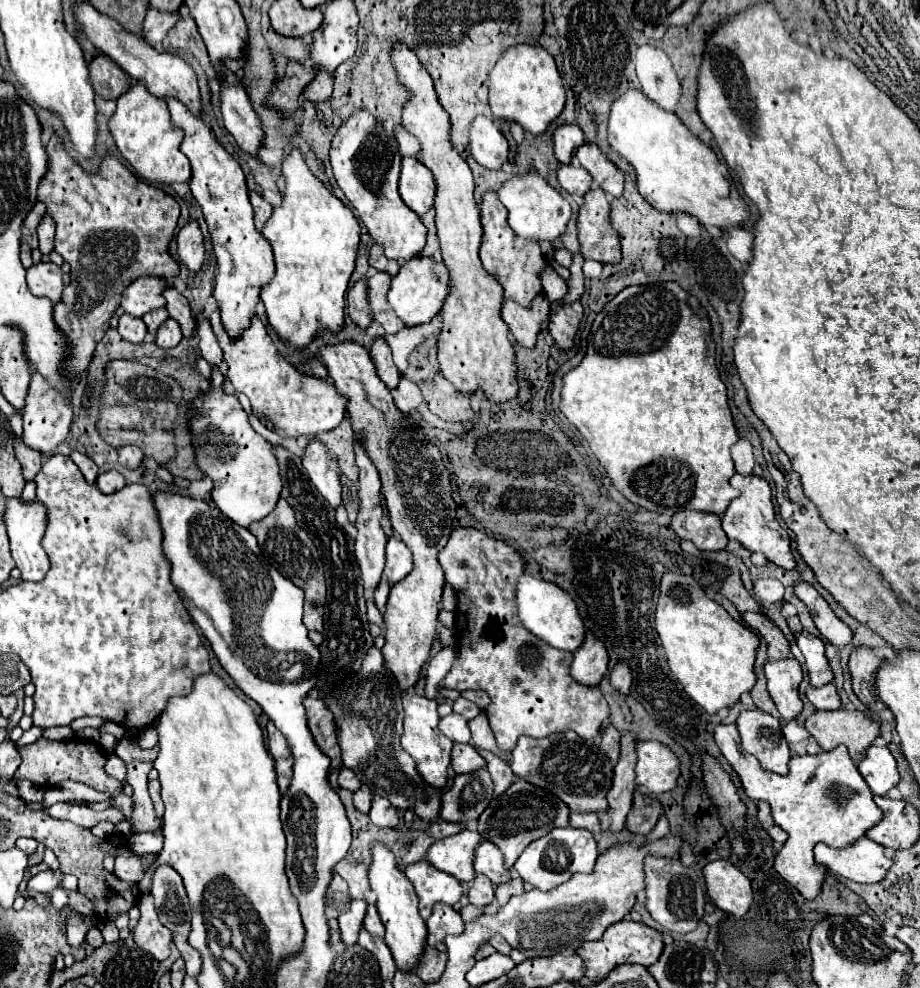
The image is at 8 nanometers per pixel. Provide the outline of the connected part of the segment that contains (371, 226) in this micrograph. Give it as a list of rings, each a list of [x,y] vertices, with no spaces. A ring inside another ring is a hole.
[[[366,109],[352,113],[336,131],[330,145],[330,163],[338,187],[366,225],[370,237],[384,247],[384,253],[398,263],[406,263],[426,245],[426,227],[420,217],[406,207],[398,193],[400,149],[394,133],[388,133],[382,123]]]

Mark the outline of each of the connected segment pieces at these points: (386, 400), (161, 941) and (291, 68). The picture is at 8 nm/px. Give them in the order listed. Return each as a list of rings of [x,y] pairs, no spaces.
[[[328,345],[320,355],[330,379],[334,379],[334,387],[348,399],[346,411],[354,435],[364,435],[364,449],[378,469],[392,527],[408,545],[414,559],[414,569],[400,583],[394,583],[384,611],[384,667],[396,677],[400,693],[404,693],[416,685],[422,665],[430,657],[432,643],[438,637],[436,623],[444,591],[444,571],[438,563],[438,553],[448,543],[456,517],[450,469],[444,465],[440,449],[436,449],[424,433],[418,433],[420,427],[414,421],[410,425],[410,415],[404,415],[396,407],[390,389],[380,381],[372,359],[362,345]]]
[[[150,893],[144,895],[142,899],[142,907],[140,907],[140,919],[132,931],[132,939],[136,941],[136,945],[144,951],[148,951],[150,955],[154,955],[158,961],[168,959],[170,955],[170,945],[172,945],[172,933],[170,929],[166,929],[156,915],[154,903]]]
[[[290,61],[286,67],[284,79],[276,85],[276,89],[270,95],[270,105],[276,107],[286,117],[292,115],[298,109],[298,99],[304,91],[304,87],[316,77],[316,67],[302,65],[298,61]]]

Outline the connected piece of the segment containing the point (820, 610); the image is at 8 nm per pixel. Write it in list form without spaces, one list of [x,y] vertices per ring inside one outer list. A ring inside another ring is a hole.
[[[800,581],[796,583],[794,591],[802,599],[802,603],[808,607],[808,611],[812,613],[812,621],[822,633],[822,637],[826,637],[836,649],[842,649],[844,645],[852,641],[850,627],[842,619],[836,617],[836,613],[830,609],[826,599],[810,583]]]

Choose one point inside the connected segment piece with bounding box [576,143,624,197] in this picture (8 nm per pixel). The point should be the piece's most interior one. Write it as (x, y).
(608, 176)

